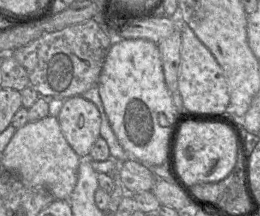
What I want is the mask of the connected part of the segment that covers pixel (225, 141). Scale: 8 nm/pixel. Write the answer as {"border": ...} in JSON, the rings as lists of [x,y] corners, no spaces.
{"border":[[[188,121],[182,125],[176,144],[176,168],[183,186],[203,186],[225,179],[236,164],[236,142],[232,130],[225,124]]]}

